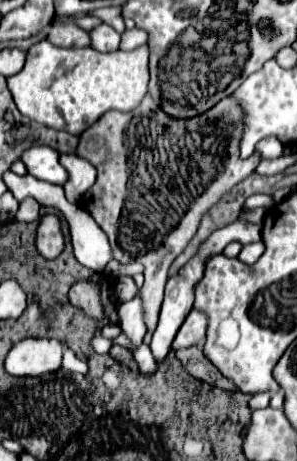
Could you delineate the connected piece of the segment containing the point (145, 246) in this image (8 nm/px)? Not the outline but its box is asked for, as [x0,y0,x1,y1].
[75,93,261,349]

